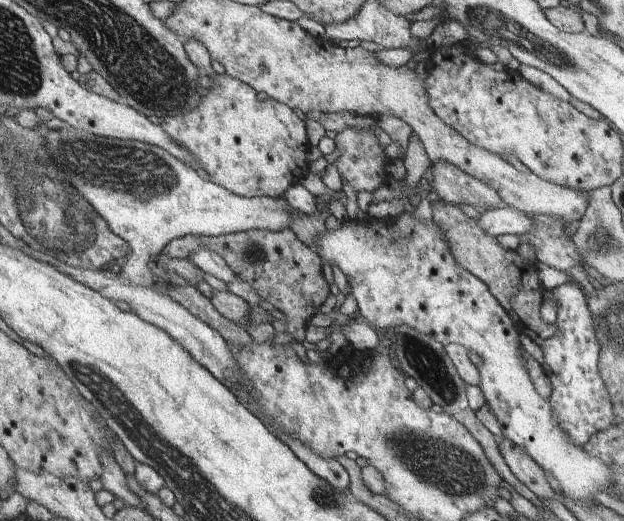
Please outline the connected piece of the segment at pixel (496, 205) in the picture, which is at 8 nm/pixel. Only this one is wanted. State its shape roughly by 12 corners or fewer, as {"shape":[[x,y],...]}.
{"shape":[[437,160],[432,189],[444,203],[505,206],[495,188]]}

